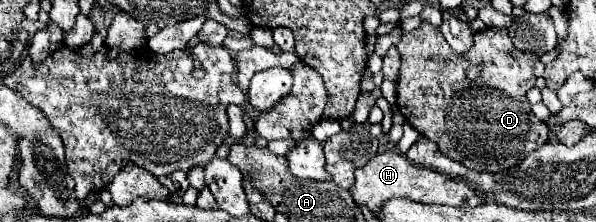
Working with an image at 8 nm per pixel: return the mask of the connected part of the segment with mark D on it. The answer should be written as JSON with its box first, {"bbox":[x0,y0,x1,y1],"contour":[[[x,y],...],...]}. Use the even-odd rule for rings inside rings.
{"bbox":[397,21,549,173],"contour":[[[423,21],[415,31],[405,33],[401,37],[397,49],[401,53],[401,69],[397,81],[397,109],[423,137],[435,141],[443,155],[475,171],[499,173],[509,167],[515,167],[517,163],[523,161],[523,157],[527,157],[537,147],[547,143],[549,133],[547,125],[537,117],[531,117],[531,105],[529,101],[525,101],[525,93],[531,87],[535,87],[533,67],[539,61],[539,57],[535,53],[523,53],[515,49],[507,35],[507,29],[487,27],[475,33],[475,45],[467,53],[455,53],[447,45],[447,41],[443,41],[439,27]],[[473,63],[485,63],[485,73],[477,81],[479,85],[469,85],[465,77],[465,69]]]}

